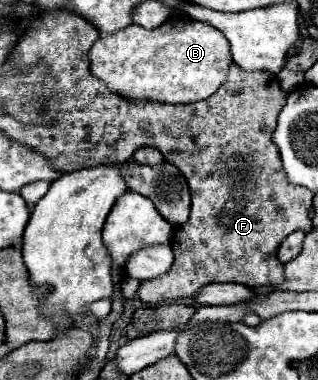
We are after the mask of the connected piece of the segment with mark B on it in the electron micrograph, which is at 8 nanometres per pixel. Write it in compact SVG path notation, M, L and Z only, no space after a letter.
M170 17L158 29L130 25L130 29L122 29L122 33L112 33L110 37L100 35L100 39L90 49L90 61L92 73L122 97L152 99L162 103L194 103L208 99L222 85L222 81L226 79L226 69L232 63L232 55L226 37L212 25L188 17Z

